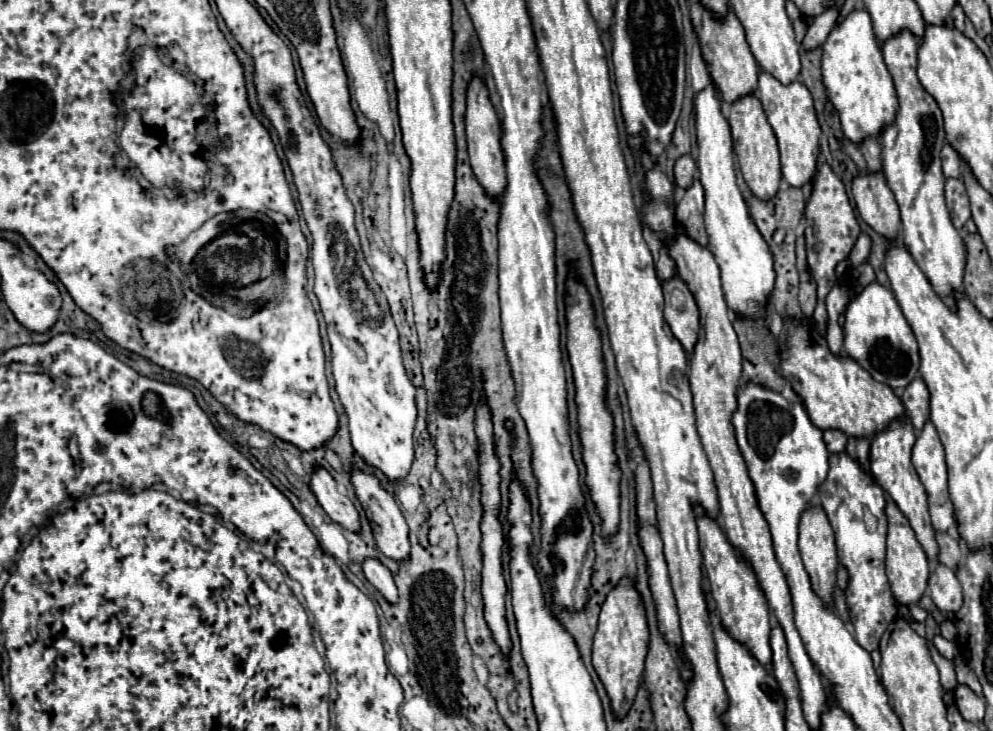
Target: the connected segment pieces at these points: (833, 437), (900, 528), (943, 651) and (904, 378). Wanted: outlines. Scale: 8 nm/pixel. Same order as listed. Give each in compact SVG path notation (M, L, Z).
M828 429L828 431L824 431L824 441L826 441L826 445L828 445L828 451L830 451L830 453L842 453L842 451L846 449L848 437L846 437L842 431Z
M888 499L886 503L886 517L888 517L888 537L886 537L886 575L892 587L892 593L896 597L896 601L900 605L910 605L916 603L926 587L928 587L928 557L922 549L922 545L918 543L914 529L910 527L908 519L904 517L904 513L898 509L898 505L894 505L894 501Z
M936 635L936 637L934 637L934 645L936 645L938 653L940 653L942 657L946 657L946 659L956 657L956 653L958 653L956 645L954 645L954 643L950 643L950 641L946 641L942 635Z
M870 283L854 301L846 307L844 323L844 349L860 367L864 367L876 381L886 383L892 389L906 387L918 373L920 355L916 337L902 315L902 309L894 293L880 283Z

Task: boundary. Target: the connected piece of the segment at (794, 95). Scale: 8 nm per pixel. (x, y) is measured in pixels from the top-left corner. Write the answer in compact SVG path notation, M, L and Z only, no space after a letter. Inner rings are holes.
M762 71L756 97L760 99L762 109L768 117L768 123L776 135L784 181L790 187L804 187L808 181L812 181L816 177L816 163L818 163L818 155L820 155L818 137L822 133L818 119L816 119L810 91L800 81L794 81L790 85L782 85L778 79L774 79L772 75Z

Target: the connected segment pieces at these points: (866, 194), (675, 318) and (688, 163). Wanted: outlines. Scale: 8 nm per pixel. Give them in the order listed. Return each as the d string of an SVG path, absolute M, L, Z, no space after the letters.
M882 173L856 177L852 195L860 217L882 237L894 241L900 231L900 211Z
M680 277L664 281L662 287L664 287L664 319L670 325L674 337L682 343L684 351L692 353L700 331L696 301Z
M682 155L678 161L676 161L676 167L674 167L674 177L676 177L676 185L682 187L682 189L688 189L694 181L694 175L696 175L696 161L692 155Z

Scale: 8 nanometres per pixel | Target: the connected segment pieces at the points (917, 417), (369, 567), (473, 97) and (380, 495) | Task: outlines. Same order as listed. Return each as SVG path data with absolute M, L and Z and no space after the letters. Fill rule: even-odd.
M916 377L902 393L902 403L910 423L920 431L930 417L930 395L922 377Z
M366 559L364 561L364 575L384 595L384 599L388 603L392 603L392 605L398 603L398 589L394 585L392 573L378 559Z
M472 79L468 87L468 111L466 111L466 139L468 139L468 155L470 165L474 169L474 175L478 177L478 183L490 193L492 199L500 199L506 189L506 169L504 169L504 151L500 145L502 129L500 121L496 117L496 111L492 107L490 95L482 79Z
M352 471L352 483L354 483L354 489L356 489L358 499L360 499L362 505L364 505L364 511L366 511L366 517L368 517L370 527L372 527L372 531L374 531L374 539L376 539L378 549L380 549L386 557L390 557L390 559L394 559L394 561L406 561L406 559L410 559L408 525L406 525L404 515L402 515L398 503L394 501L394 497L380 487L380 481L378 481L374 475L366 475L366 473L362 473L362 471Z

